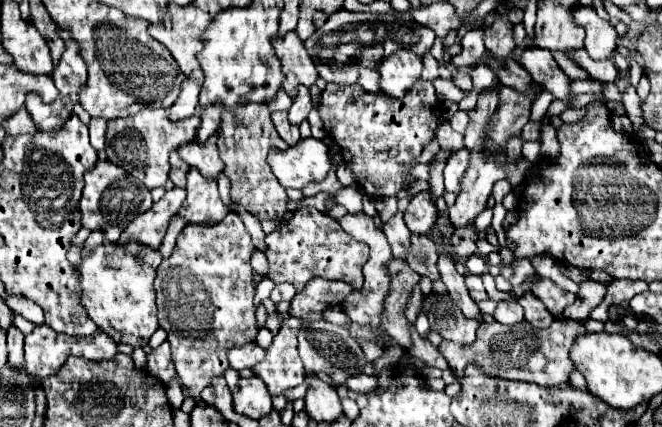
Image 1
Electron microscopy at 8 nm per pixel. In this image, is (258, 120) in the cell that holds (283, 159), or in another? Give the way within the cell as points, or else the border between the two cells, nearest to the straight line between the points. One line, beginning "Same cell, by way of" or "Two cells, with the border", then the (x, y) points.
Two cells, with the border (285, 189), (278, 182), (276, 176), (274, 176), (267, 157), (271, 153), (271, 149), (285, 150), (289, 146)

